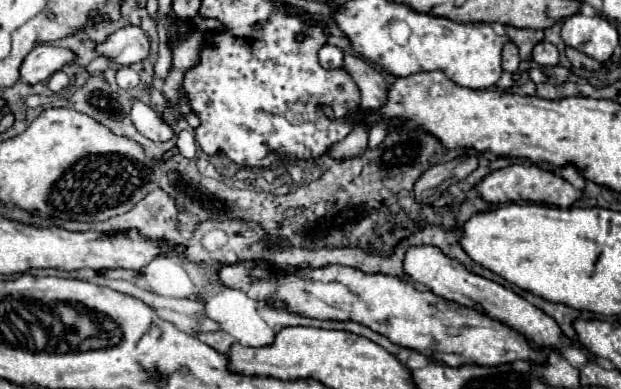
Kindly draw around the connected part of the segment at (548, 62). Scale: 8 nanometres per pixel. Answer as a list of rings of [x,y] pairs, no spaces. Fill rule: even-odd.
[[[542,41],[534,47],[532,51],[532,59],[540,65],[540,67],[554,67],[558,65],[558,49],[548,43],[548,41]]]

